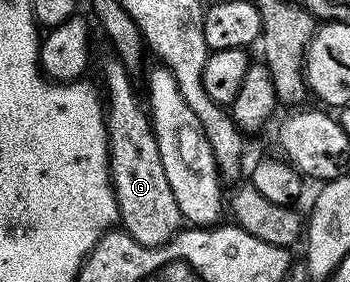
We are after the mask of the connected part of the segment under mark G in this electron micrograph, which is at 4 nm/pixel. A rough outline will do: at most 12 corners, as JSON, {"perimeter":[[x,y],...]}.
{"perimeter":[[118,58],[103,66],[122,229],[163,246],[185,221],[148,111]]}

